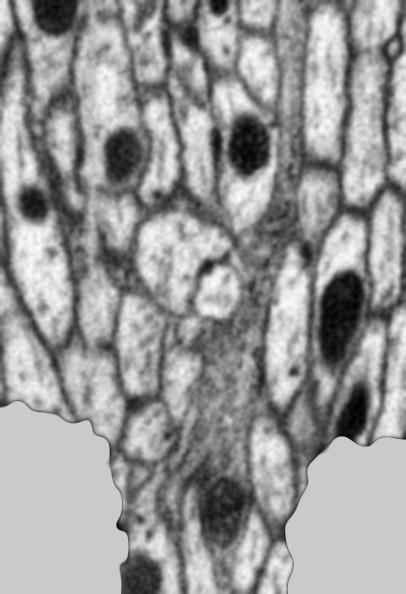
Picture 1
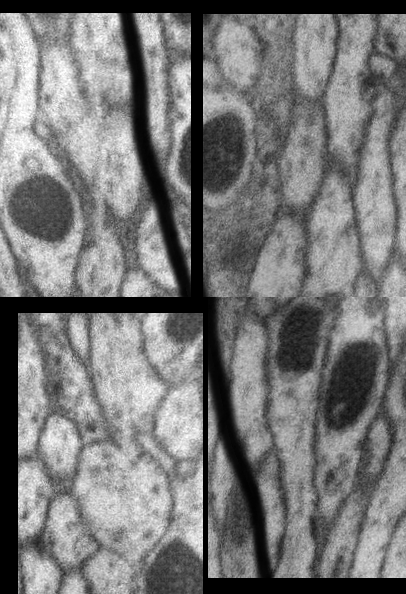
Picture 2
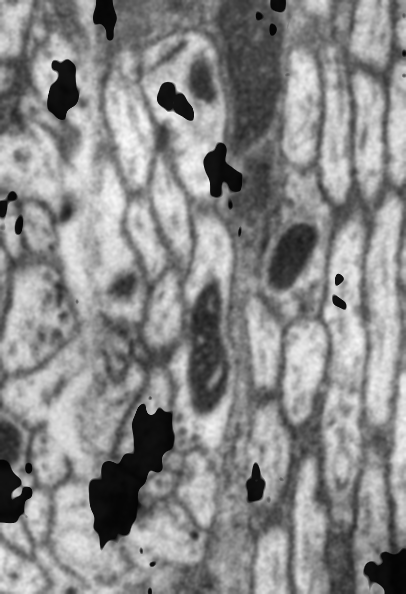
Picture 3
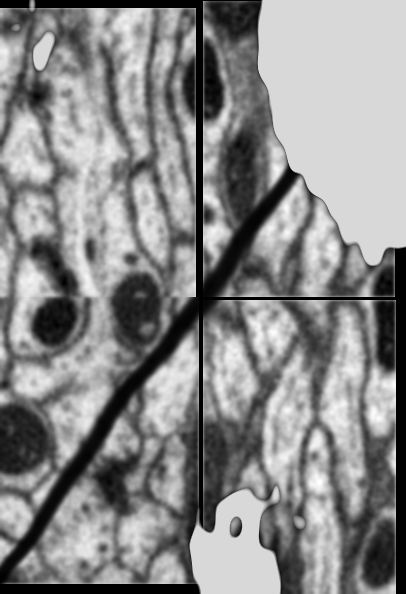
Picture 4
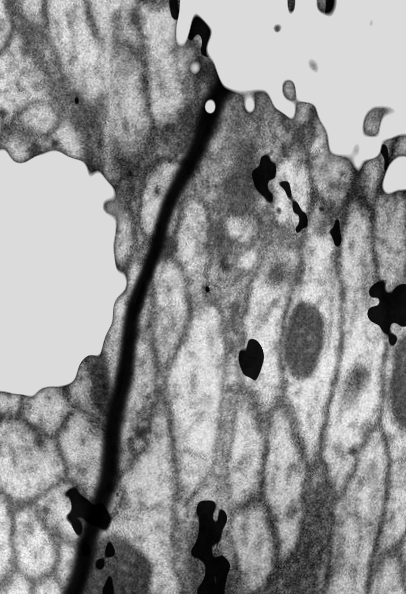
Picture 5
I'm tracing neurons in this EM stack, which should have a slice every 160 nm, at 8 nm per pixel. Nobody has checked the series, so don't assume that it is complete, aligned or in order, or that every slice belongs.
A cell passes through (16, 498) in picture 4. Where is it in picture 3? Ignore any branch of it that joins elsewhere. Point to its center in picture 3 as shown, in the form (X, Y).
(9, 527)

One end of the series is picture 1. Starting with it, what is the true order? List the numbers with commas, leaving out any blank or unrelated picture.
1, 2, 5, 3, 4

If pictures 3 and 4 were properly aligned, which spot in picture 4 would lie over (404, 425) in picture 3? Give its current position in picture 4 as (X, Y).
(384, 421)

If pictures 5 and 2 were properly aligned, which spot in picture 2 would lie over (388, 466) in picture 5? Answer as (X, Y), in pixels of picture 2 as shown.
(385, 455)

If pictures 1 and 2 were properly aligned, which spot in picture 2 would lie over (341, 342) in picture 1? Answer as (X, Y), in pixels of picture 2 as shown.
(332, 329)

